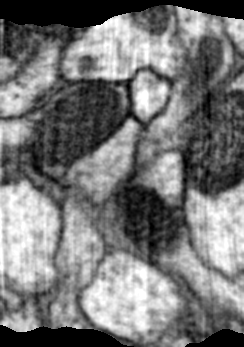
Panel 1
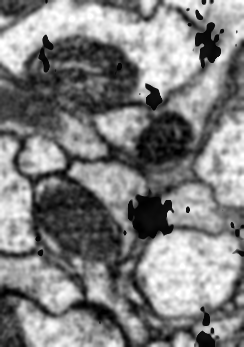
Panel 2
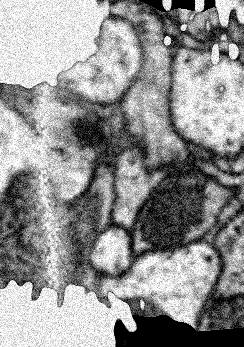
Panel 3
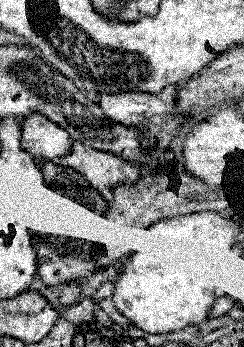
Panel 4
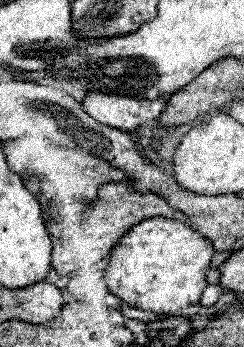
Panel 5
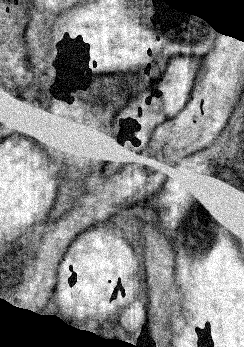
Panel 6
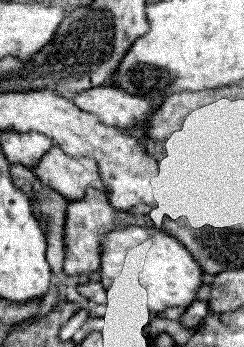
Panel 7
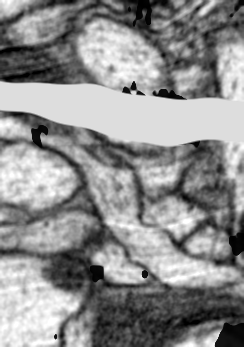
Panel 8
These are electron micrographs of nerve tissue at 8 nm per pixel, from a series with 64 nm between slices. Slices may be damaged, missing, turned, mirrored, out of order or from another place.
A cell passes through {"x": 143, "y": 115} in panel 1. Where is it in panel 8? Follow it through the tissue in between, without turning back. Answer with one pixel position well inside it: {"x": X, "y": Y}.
{"x": 211, "y": 243}

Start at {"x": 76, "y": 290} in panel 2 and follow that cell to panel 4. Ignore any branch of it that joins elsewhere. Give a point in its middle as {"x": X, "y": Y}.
{"x": 25, "y": 318}

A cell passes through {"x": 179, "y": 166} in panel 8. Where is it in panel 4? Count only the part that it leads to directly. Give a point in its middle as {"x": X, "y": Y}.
{"x": 155, "y": 197}

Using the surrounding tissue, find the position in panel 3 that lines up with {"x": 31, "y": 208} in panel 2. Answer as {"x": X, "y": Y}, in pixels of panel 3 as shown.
{"x": 165, "y": 253}

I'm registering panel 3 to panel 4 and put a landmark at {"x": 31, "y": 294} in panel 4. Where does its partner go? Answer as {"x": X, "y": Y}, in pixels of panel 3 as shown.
{"x": 224, "y": 239}

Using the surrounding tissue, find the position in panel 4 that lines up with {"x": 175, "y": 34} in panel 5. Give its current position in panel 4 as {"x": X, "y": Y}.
{"x": 176, "y": 32}

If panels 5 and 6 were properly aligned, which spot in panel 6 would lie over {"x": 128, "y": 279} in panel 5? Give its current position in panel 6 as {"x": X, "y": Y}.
{"x": 6, "y": 162}

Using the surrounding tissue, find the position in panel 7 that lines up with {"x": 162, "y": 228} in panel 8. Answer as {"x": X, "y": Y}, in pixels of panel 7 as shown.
{"x": 71, "y": 158}

